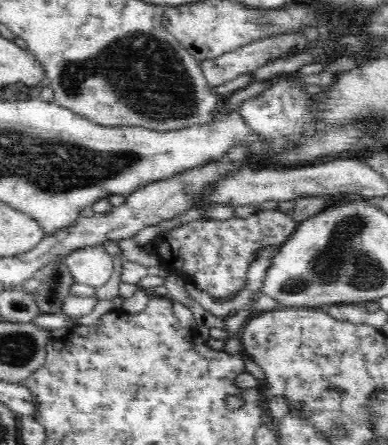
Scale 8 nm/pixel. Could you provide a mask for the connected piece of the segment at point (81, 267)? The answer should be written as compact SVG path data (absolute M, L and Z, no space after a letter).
M93 245L69 253L65 263L73 282L97 289L105 286L115 272L113 257L104 247Z

